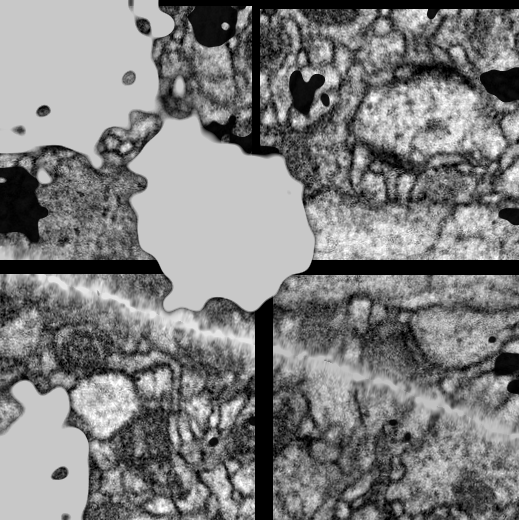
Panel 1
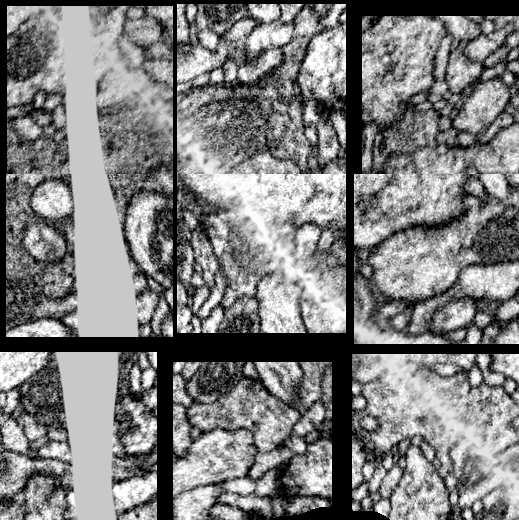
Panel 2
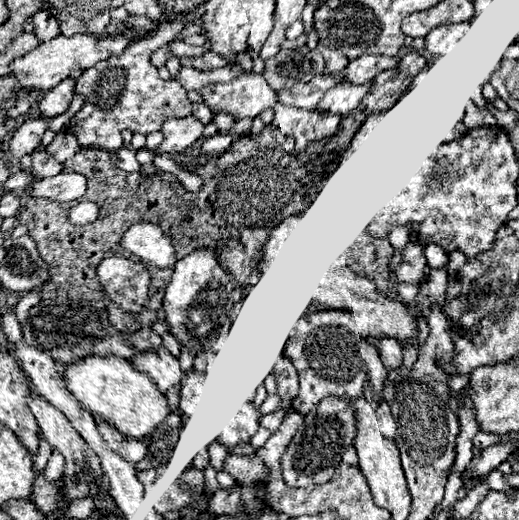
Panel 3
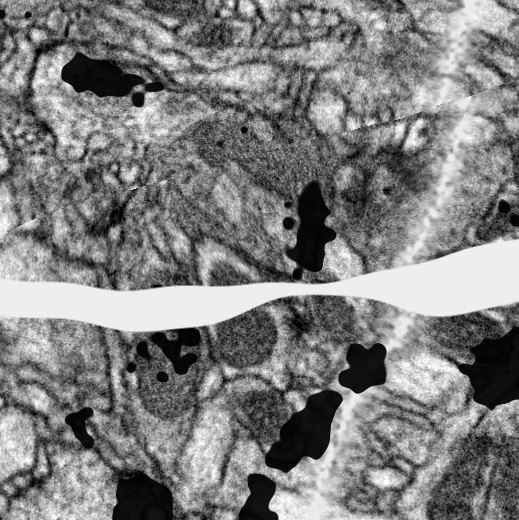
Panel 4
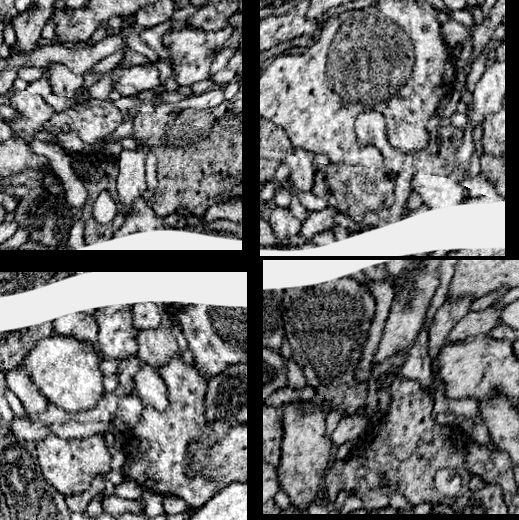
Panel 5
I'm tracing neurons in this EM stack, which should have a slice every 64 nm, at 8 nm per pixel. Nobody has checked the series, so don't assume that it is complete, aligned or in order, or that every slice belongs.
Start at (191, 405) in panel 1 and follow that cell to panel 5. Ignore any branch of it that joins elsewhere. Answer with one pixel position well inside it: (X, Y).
(117, 338)

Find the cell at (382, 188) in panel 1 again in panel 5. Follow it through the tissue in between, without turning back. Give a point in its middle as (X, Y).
(300, 171)

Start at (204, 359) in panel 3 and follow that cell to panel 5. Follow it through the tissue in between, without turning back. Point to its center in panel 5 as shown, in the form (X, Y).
(146, 315)

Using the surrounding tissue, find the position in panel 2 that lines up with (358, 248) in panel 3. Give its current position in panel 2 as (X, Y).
(278, 141)

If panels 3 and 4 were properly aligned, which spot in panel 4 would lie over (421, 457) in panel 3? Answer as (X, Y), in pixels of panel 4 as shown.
(173, 410)

